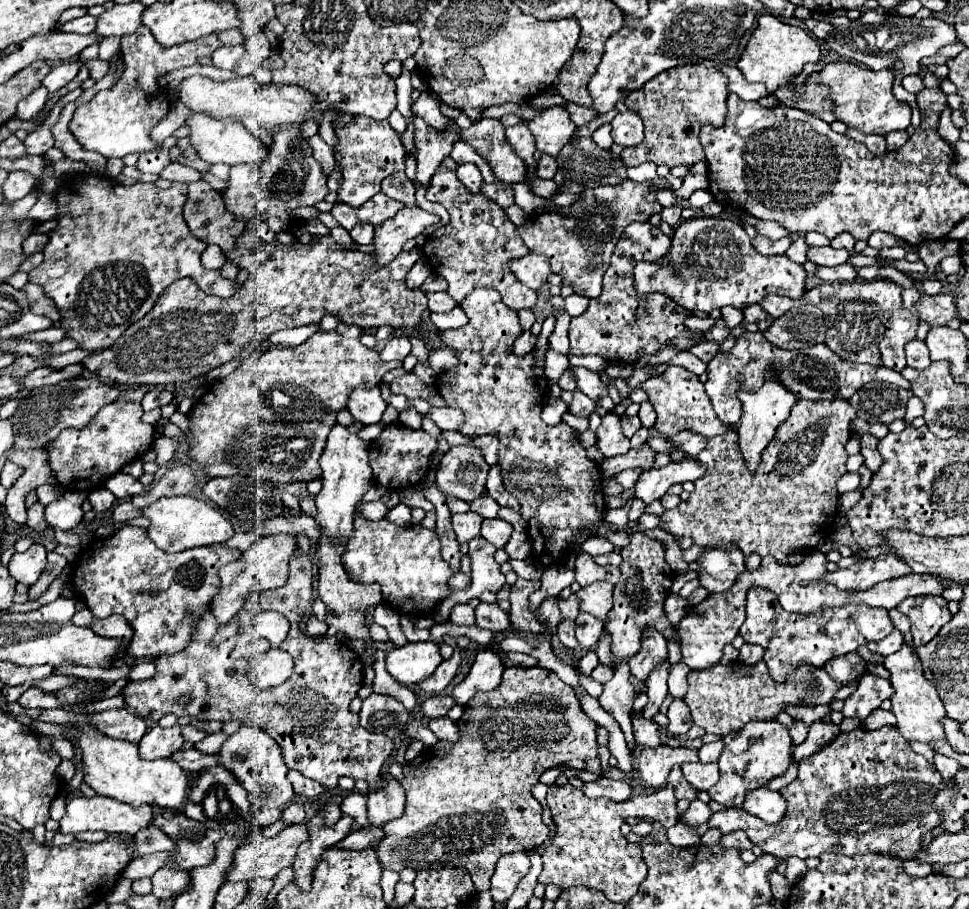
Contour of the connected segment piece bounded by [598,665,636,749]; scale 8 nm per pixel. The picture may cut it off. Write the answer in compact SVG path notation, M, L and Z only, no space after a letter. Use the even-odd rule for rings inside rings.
M620 665L616 667L616 673L612 677L612 681L608 681L604 685L602 695L598 697L600 705L604 711L608 711L618 725L622 727L628 747L632 749L636 739L632 735L632 723L630 723L630 711L632 711L632 701L636 697L636 687L632 685L632 675L628 671L628 665Z

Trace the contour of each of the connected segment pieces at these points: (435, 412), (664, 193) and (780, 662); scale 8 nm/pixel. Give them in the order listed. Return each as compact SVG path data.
M452 407L432 409L424 417L432 419L438 425L438 429L442 429L442 431L456 431L458 423L462 423L462 411L454 411Z
M662 189L660 191L660 195L654 195L654 201L658 199L658 203L662 203L664 207L668 207L668 205L674 205L674 203L680 203L682 199L672 191L672 189Z
M750 589L746 599L746 619L740 627L740 635L746 643L758 643L764 647L764 663L772 679L786 681L800 661L808 661L814 667L822 667L826 661L846 655L866 641L880 641L892 633L894 623L888 611L868 605L846 605L840 609L828 609L818 613L788 613L780 607L776 595L768 589Z

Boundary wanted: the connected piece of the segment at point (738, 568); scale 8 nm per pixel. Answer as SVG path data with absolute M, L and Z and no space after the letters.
M710 547L698 559L698 579L710 593L728 591L734 585L736 577L744 571L744 555L738 551L738 547Z

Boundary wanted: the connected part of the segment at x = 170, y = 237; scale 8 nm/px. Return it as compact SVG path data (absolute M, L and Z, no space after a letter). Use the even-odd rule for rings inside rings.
M85 173L77 174L74 176L79 176L77 178L68 177L66 180L72 180L72 185L66 185L60 189L60 193L56 194L56 202L58 206L58 213L55 219L58 219L58 227L48 233L50 241L48 245L44 247L44 261L34 267L28 275L30 275L30 283L38 283L44 287L46 295L50 299L54 299L56 307L60 309L62 313L62 327L68 331L68 337L76 339L80 343L80 347L84 349L98 349L98 347L110 347L132 323L140 321L156 303L156 299L160 297L160 293L176 279L180 277L190 277L196 281L196 285L208 293L208 295L220 295L220 297L230 297L236 293L236 283L234 281L228 281L228 279L222 279L218 271L210 271L210 269L204 269L202 263L200 263L200 255L202 251L206 249L206 243L192 237L190 235L190 229L182 217L182 205L186 203L186 183L174 183L170 189L156 189L154 183L136 183L132 187L122 187L122 185L116 185L112 179L104 177L102 175L88 175Z

